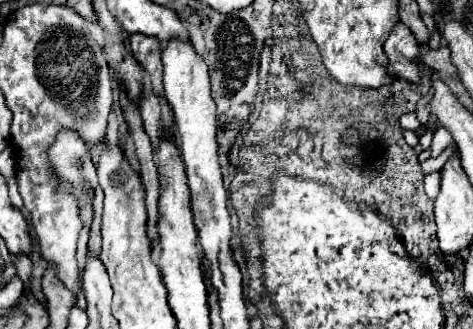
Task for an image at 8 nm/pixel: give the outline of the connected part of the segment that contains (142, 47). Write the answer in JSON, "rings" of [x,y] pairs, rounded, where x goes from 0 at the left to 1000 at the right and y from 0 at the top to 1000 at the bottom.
{"rings":[[[279,103],[275,140],[283,176],[296,188],[296,201],[317,225],[321,274],[330,286],[342,286],[342,188],[338,188],[338,122],[326,109],[304,103]]]}

